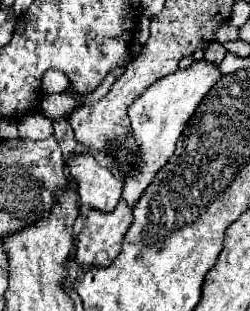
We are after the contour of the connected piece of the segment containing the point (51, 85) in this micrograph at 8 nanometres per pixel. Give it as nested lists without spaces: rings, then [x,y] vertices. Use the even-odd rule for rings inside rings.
[[[48,70],[42,78],[42,90],[46,94],[54,92],[66,92],[70,86],[70,80],[63,72],[58,70]]]

